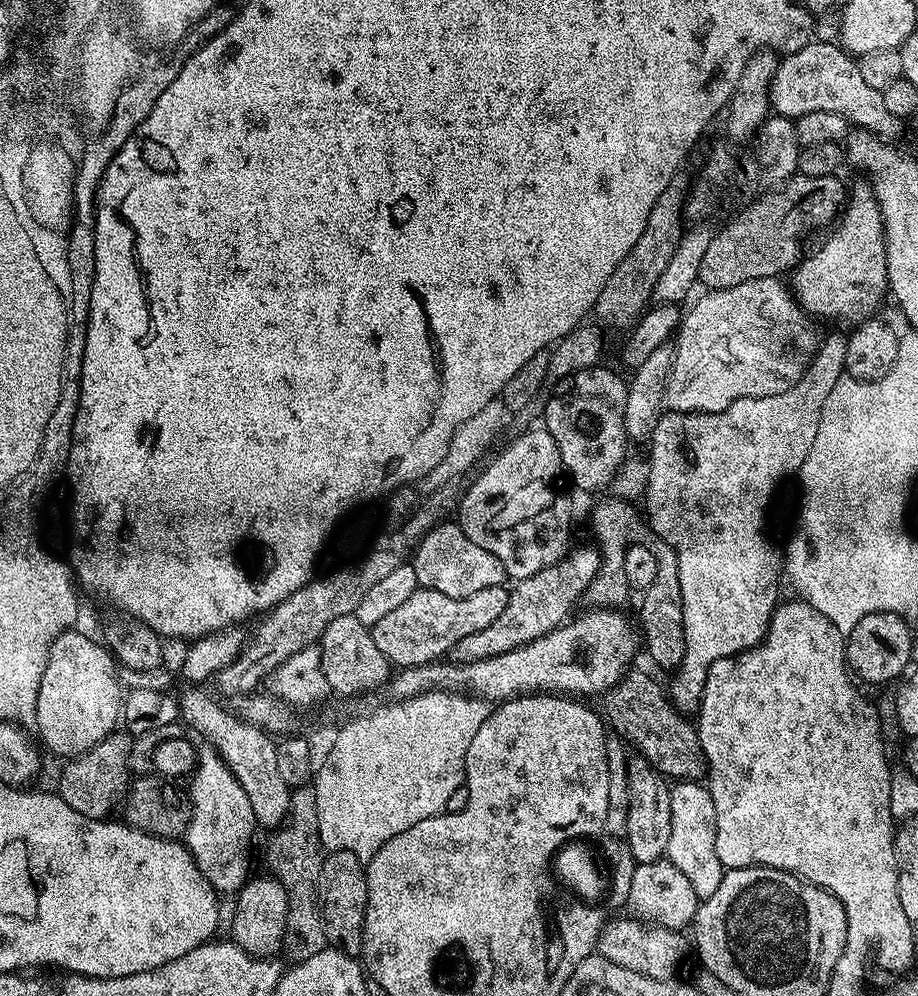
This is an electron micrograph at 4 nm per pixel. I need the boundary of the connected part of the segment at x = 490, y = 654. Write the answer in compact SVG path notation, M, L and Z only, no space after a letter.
M573 547L567 557L554 566L546 566L546 570L538 570L538 574L530 578L515 581L516 589L513 587L509 591L508 605L506 610L502 610L502 615L483 630L466 634L451 648L451 659L461 664L469 664L475 660L494 658L553 632L573 615L572 607L587 593L590 582L598 574L600 561L600 553L595 547Z

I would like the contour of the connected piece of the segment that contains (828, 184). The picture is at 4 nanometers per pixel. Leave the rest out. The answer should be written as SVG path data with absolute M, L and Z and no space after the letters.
M797 174L773 187L768 198L755 204L754 208L742 214L736 222L726 222L724 228L709 237L708 248L699 270L699 281L705 283L704 286L710 290L726 289L739 282L780 276L784 271L787 273L795 269L801 255L800 239L811 228L820 228L828 223L831 225L837 219L846 200L846 184L844 188L840 179L839 175Z

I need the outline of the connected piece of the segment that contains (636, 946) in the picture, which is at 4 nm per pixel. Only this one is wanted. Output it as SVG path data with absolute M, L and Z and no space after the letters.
M625 914L621 920L609 919L605 923L596 943L596 952L618 966L626 966L626 970L634 970L638 974L646 974L659 980L672 980L688 952L690 956L690 940L684 935L683 931L646 924L643 920Z

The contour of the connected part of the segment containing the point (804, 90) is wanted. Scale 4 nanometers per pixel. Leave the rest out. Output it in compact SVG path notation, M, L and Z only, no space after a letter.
M809 42L797 52L781 59L769 87L771 111L777 116L799 118L813 110L830 110L842 114L859 129L873 132L881 138L896 138L900 132L901 117L886 110L882 91L865 81L859 63L840 47L839 43L822 44Z

